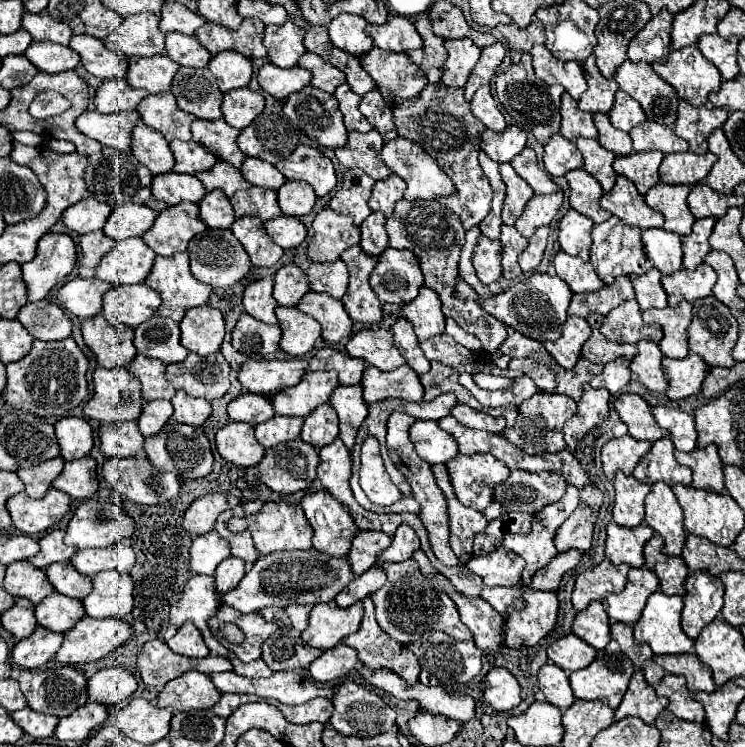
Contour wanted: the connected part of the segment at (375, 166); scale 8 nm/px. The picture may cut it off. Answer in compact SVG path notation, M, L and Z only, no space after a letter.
M375 129L369 133L351 131L347 145L337 149L335 155L343 167L359 167L375 181L383 181L385 177L391 175L391 171L381 161L381 145L385 145L385 141Z

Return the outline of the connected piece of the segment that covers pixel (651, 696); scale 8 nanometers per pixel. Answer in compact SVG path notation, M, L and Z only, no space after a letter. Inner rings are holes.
M635 669L629 681L629 689L623 695L623 701L615 711L615 721L627 715L635 715L635 717L641 717L645 723L653 723L657 715L667 707L667 703L669 703L667 697L659 697L655 689L647 685L643 671Z

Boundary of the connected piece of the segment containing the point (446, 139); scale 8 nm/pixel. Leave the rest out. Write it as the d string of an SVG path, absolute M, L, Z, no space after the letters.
M443 83L427 85L417 97L393 107L393 119L397 133L413 143L419 143L429 155L435 157L437 165L453 181L455 193L449 197L437 197L437 201L447 205L461 219L467 231L481 223L481 219L485 219L491 209L493 197L493 189L489 181L485 181L483 169L477 159L485 125L471 113L469 101L463 97L463 89L447 87Z

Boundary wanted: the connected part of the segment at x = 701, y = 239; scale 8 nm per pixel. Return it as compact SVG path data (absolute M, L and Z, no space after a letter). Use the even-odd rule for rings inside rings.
M705 217L705 219L697 219L693 225L693 231L681 239L683 243L683 267L693 271L703 259L705 255L711 251L709 245L709 235L713 231L717 219L713 217Z

